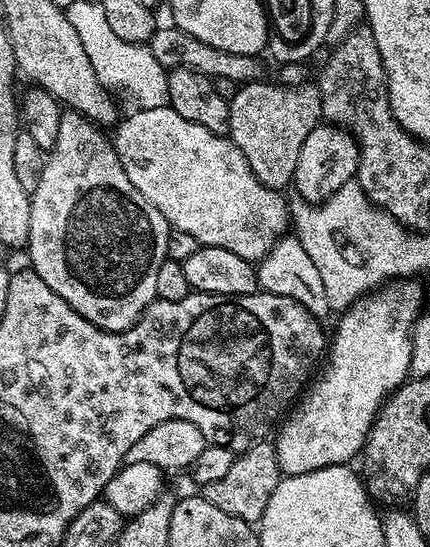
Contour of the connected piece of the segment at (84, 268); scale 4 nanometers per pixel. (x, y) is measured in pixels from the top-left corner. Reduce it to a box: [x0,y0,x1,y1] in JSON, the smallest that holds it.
[25,110,172,332]

